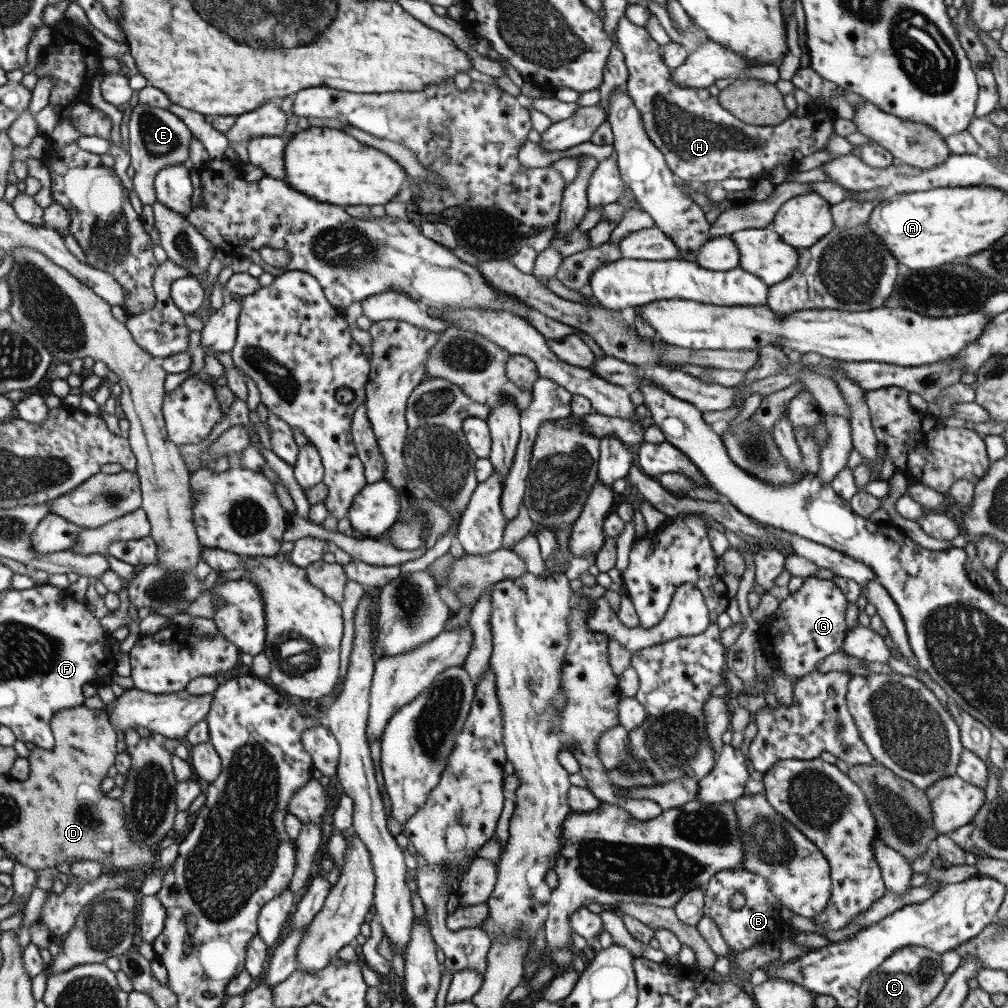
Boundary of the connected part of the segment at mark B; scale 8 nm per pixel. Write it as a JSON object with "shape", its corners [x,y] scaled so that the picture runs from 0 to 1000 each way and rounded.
{"shape":[[[737,861],[714,863],[700,875],[697,887],[698,898],[696,907],[702,909],[711,918],[716,932],[725,941],[734,945],[756,935],[768,935],[773,937],[775,933],[779,933],[774,931],[773,926],[776,924],[777,918],[781,916],[773,910],[775,897],[762,882],[761,874],[758,871],[750,867],[745,867]]]}

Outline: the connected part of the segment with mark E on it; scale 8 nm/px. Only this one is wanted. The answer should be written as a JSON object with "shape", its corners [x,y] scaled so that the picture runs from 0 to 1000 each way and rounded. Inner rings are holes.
{"shape":[[[135,103],[127,112],[127,152],[130,167],[133,167],[133,174],[129,179],[140,203],[150,204],[155,202],[153,175],[169,163],[181,163],[186,159],[189,133],[176,115],[160,107],[150,106],[146,103]]]}

